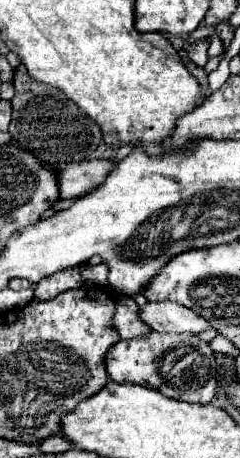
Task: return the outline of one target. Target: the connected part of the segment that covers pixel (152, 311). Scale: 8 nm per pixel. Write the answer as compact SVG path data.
M147 301L143 307L139 307L139 313L141 321L145 321L145 325L149 325L153 331L201 333L205 329L211 329L203 317L197 317L197 313L173 301Z

